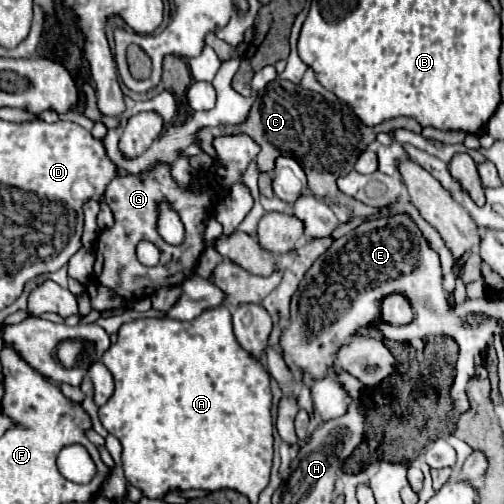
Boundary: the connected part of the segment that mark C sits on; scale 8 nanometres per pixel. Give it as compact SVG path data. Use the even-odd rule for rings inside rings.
M275 79L263 91L257 93L257 99L251 107L251 115L247 117L247 123L237 123L235 127L205 127L203 131L197 131L195 139L201 151L215 159L215 151L211 147L213 137L227 135L227 133L245 133L261 147L257 155L259 171L271 171L277 159L277 149L285 149L285 153L291 155L305 171L309 189L317 199L345 205L349 207L353 217L369 217L373 213L379 213L379 209L371 209L351 197L345 197L337 189L337 179L341 173L347 173L355 165L357 157L367 149L367 145L377 137L377 133L381 131L389 133L397 127L405 127L417 135L421 135L421 129L423 129L411 117L397 117L397 119L383 121L375 127L367 127L345 103L329 103L319 93L305 91L301 85Z

